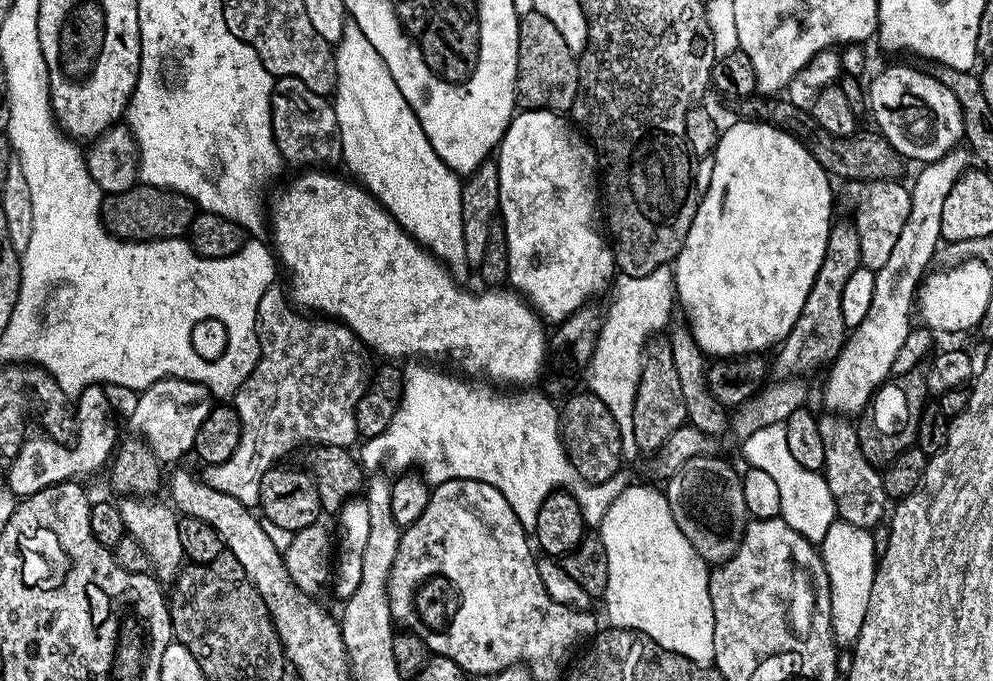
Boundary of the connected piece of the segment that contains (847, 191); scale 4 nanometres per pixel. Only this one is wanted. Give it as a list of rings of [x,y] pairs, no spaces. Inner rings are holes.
[[[850,180],[843,185],[844,200],[852,211],[850,222],[858,234],[860,263],[874,273],[886,266],[912,209],[911,191],[902,185],[900,180]]]

